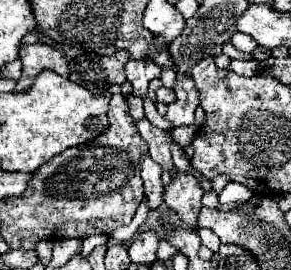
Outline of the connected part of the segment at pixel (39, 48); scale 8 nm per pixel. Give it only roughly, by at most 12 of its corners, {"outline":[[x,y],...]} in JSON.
{"outline":[[48,45],[20,49],[22,77],[16,91],[28,91],[50,69],[70,75],[68,59]]}

